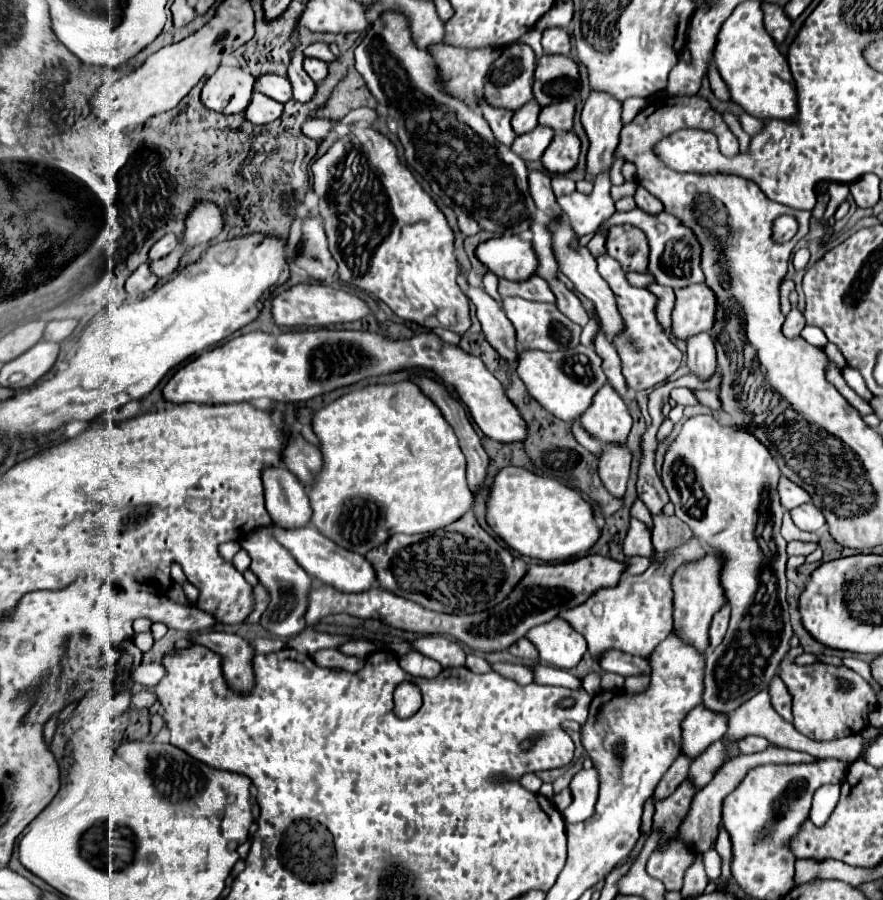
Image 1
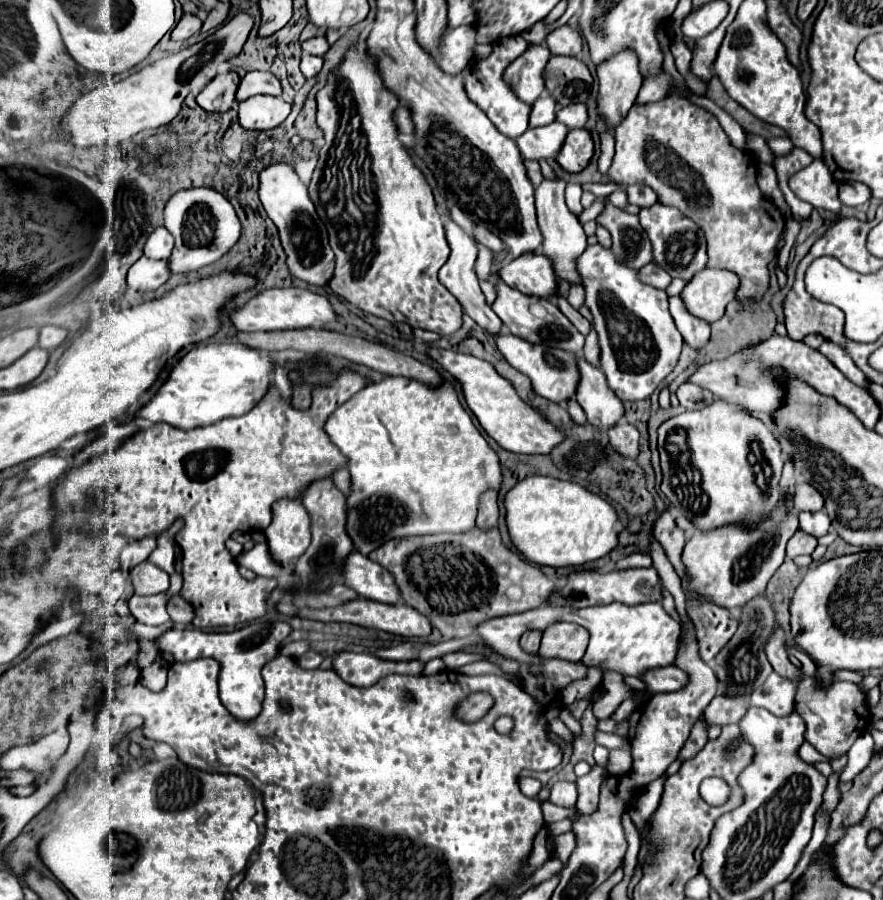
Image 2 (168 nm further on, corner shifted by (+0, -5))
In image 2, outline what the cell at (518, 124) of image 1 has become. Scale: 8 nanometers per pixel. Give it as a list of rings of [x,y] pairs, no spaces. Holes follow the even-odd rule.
[[[541,95],[535,105],[533,111],[529,115],[529,127],[541,127],[541,125],[549,125],[555,121],[555,111],[557,111],[557,103],[555,99],[551,99],[551,95]]]

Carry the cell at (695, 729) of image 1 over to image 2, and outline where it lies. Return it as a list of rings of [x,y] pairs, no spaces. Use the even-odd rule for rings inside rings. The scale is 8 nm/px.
[[[717,695],[705,709],[705,719],[707,725],[729,725],[729,723],[739,723],[739,719],[747,713],[749,701],[747,697],[733,697],[733,695]]]

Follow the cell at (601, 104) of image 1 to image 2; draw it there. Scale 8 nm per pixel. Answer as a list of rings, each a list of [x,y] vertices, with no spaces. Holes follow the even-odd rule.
[[[621,51],[607,63],[597,65],[597,77],[601,95],[597,101],[599,113],[607,119],[607,125],[615,129],[635,103],[641,89],[643,75],[639,71],[639,59],[635,59],[633,51]]]

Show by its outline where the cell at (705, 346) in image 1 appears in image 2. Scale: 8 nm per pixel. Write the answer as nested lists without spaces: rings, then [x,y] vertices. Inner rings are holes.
[[[679,295],[669,297],[669,311],[675,319],[675,325],[679,329],[679,333],[683,335],[683,339],[691,345],[701,349],[707,341],[709,341],[709,323],[703,319],[695,319],[695,315],[691,315],[683,303],[683,299]]]

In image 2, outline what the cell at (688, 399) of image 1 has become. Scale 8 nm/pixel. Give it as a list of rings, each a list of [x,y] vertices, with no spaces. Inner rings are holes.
[[[685,381],[683,385],[679,385],[677,397],[679,397],[679,403],[685,409],[703,409],[703,407],[707,407],[707,405],[713,403],[711,391],[703,389],[703,387],[695,385],[695,383],[689,383],[689,381]]]

